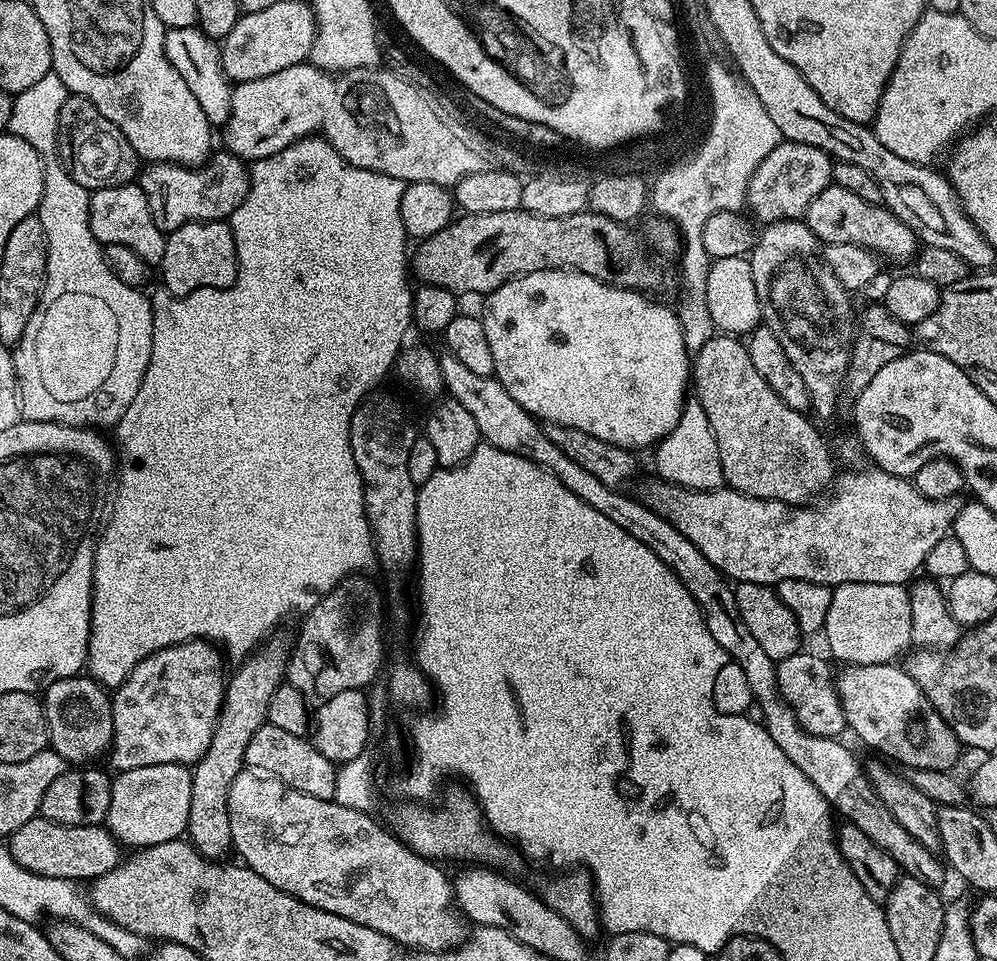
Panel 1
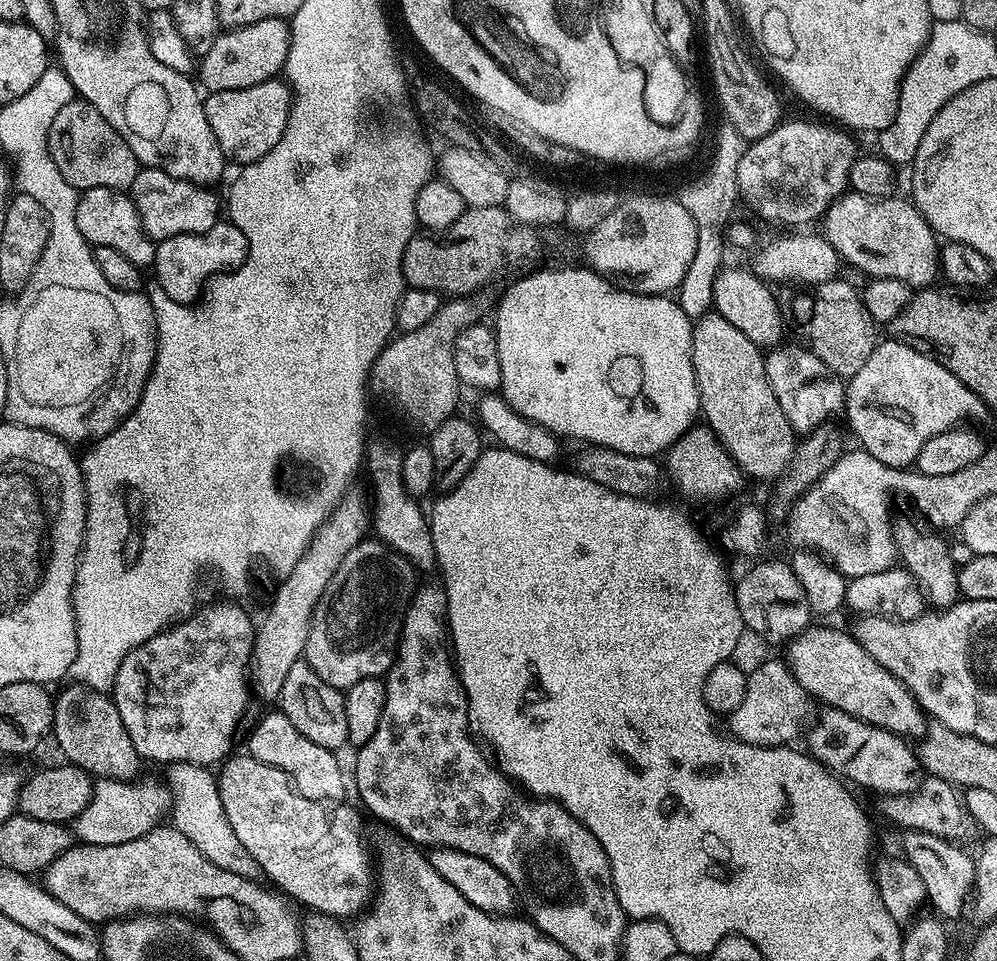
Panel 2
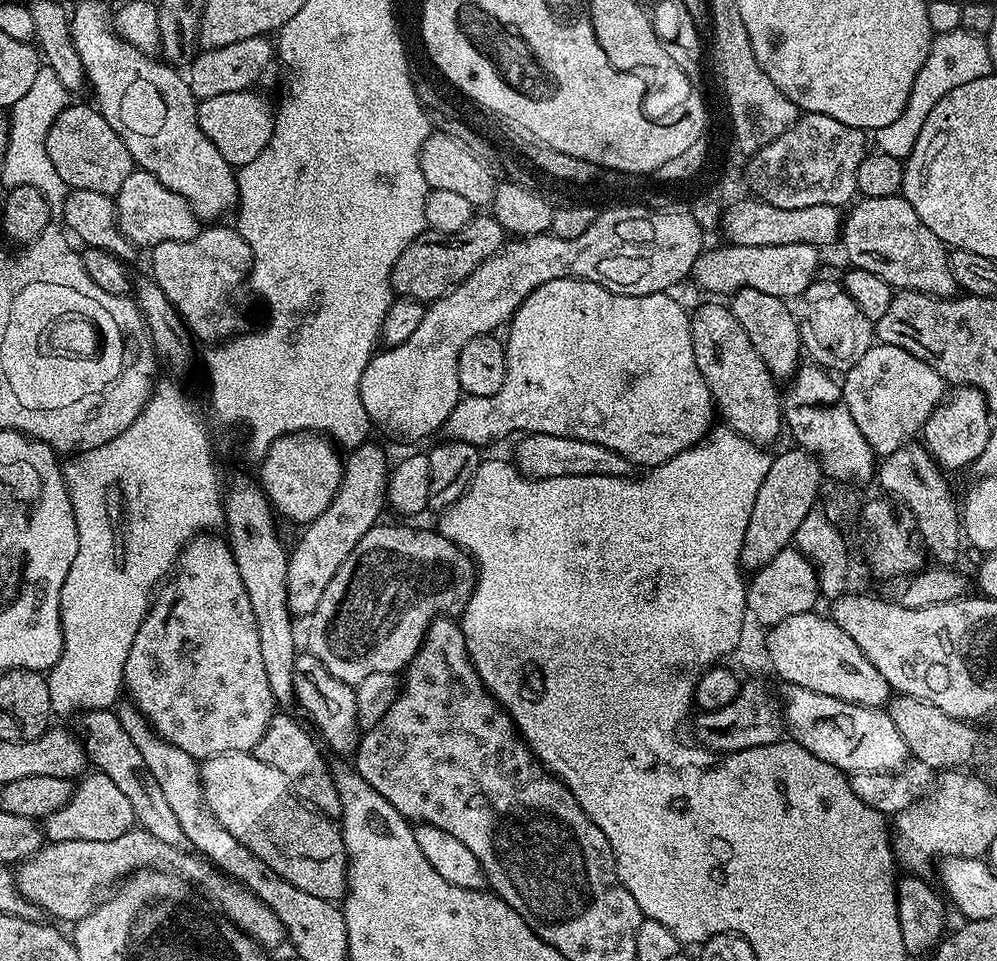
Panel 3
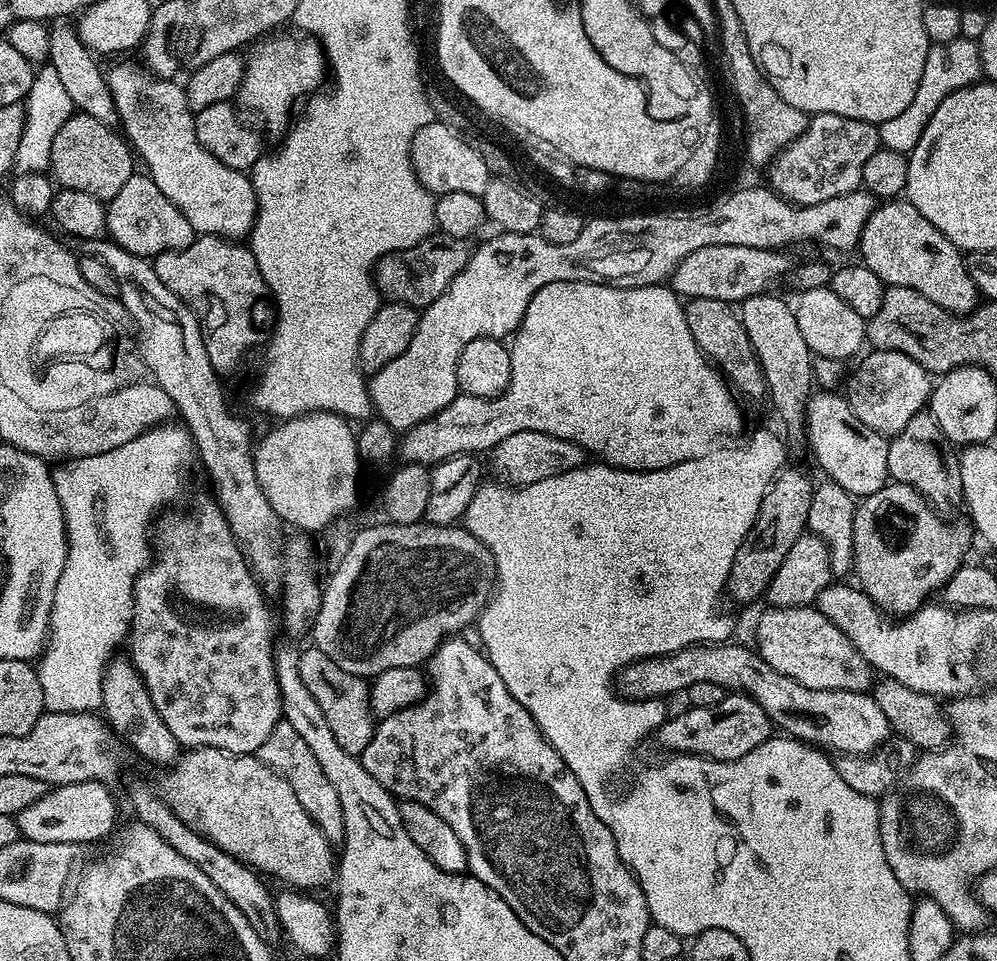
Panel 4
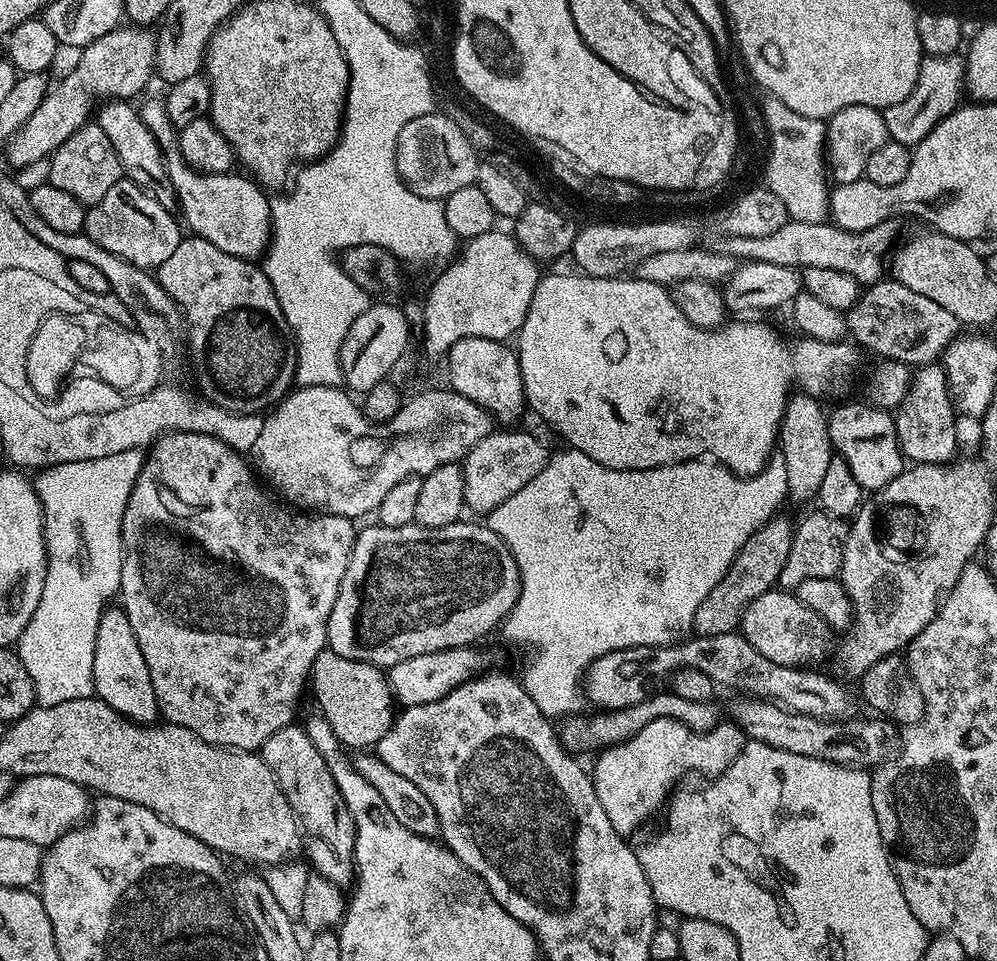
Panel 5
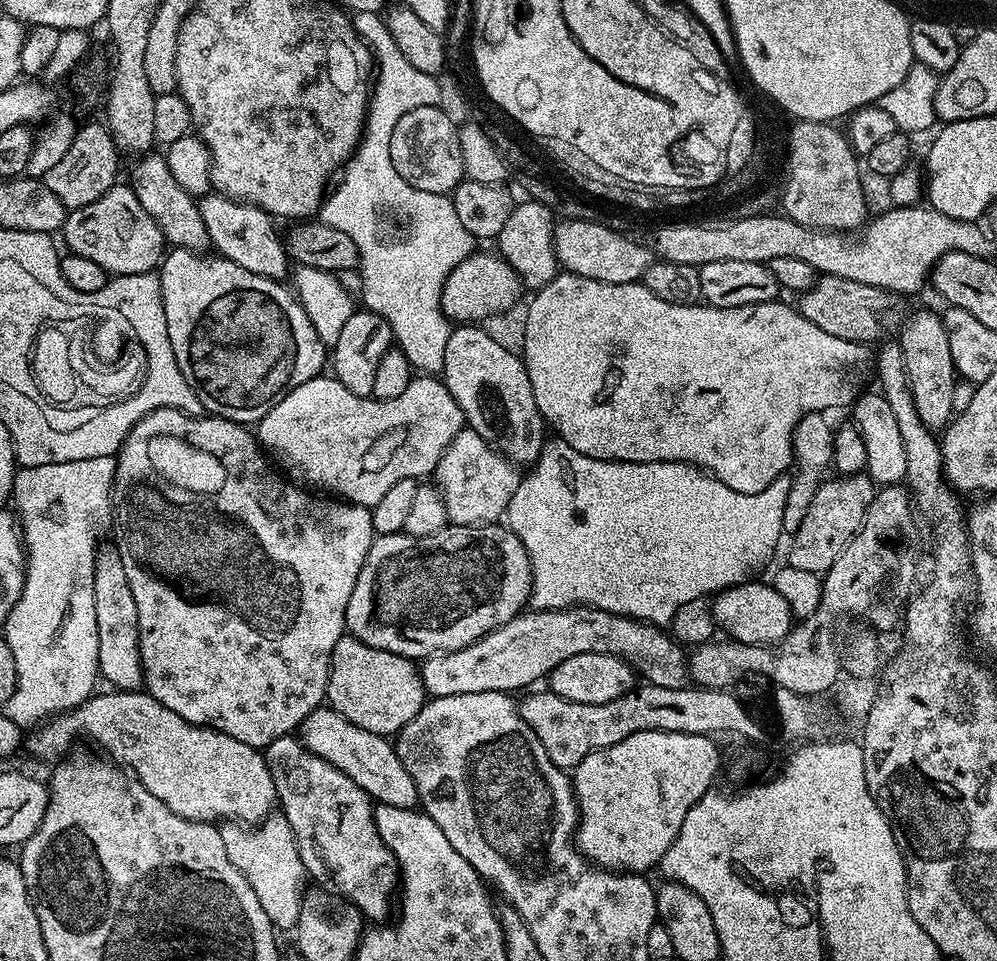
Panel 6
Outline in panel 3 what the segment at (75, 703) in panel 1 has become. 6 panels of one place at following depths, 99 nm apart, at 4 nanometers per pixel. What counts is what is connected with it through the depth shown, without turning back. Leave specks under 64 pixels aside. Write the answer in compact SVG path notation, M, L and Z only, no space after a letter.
M90 708L81 711L78 719L78 736L83 743L87 763L95 771L106 774L106 778L110 778L110 782L114 782L114 786L118 786L118 790L122 790L122 794L130 798L130 806L136 815L136 824L154 834L154 838L166 842L168 846L184 848L188 844L186 834L182 834L182 826L178 826L178 818L166 803L158 782L154 782L150 770L146 770L146 761L143 760L138 746L134 746L130 734L122 730L119 715L106 708Z

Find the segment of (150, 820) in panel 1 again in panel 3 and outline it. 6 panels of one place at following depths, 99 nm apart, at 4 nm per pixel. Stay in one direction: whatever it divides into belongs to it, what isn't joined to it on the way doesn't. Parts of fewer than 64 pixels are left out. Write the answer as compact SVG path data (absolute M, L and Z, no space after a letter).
M92 770L79 783L73 787L72 797L66 802L66 806L54 810L54 814L45 816L42 821L42 831L51 843L75 840L110 842L113 838L122 838L122 834L134 827L136 815L130 806L130 798L126 798L126 794L122 794L122 790L118 790L118 786L114 786L114 782L106 778L106 774Z

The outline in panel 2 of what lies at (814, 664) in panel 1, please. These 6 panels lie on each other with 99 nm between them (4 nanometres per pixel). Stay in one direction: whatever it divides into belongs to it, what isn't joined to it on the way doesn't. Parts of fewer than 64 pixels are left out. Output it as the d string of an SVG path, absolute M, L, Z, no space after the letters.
M768 660L748 672L746 699L730 717L730 732L735 739L759 748L779 748L791 745L792 739L809 727L814 697L800 684L792 668L780 660Z

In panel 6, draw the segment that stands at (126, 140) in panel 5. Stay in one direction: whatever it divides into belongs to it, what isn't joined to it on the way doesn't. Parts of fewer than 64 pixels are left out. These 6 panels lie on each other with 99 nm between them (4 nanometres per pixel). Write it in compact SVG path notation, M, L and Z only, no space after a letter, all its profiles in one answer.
M144 154L137 159L140 161L132 168L130 187L136 192L138 202L142 202L142 210L146 210L146 214L150 214L154 222L158 222L165 241L172 248L185 248L197 254L207 253L210 241L206 222L202 222L197 197L191 196L186 190L182 190L182 186L178 186L178 182L174 182L174 178L168 172L165 157L156 155Z

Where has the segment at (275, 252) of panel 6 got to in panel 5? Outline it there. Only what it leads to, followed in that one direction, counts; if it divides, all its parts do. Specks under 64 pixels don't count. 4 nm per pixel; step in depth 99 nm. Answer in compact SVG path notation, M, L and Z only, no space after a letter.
M163 99L148 100L144 105L141 103L138 111L142 122L146 122L150 134L154 134L164 151L164 165L176 191L178 212L187 231L191 235L201 236L206 242L214 242L214 246L218 246L218 250L226 250L226 254L259 261L272 243L272 202L269 193L247 175L197 172L188 165L177 144L178 129L170 122Z

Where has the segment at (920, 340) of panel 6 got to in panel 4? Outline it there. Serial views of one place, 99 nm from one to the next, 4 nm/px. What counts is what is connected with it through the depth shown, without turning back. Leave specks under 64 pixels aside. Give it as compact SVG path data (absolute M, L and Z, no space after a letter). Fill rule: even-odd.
M931 411L919 412L901 432L888 441L888 474L895 483L917 488L937 512L947 513L947 508L961 507L964 491L960 461L955 451L946 447L938 422ZM945 448L945 449L944 449Z

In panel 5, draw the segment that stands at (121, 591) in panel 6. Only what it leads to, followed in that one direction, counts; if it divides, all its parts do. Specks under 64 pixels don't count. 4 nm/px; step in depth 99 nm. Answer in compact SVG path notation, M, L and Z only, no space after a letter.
M109 606L100 615L98 634L94 642L92 691L96 699L106 702L106 706L118 710L118 714L122 714L127 720L133 720L135 724L151 726L161 719L146 658L142 658L142 650L138 650L134 626L130 626L130 618L126 618L123 607Z

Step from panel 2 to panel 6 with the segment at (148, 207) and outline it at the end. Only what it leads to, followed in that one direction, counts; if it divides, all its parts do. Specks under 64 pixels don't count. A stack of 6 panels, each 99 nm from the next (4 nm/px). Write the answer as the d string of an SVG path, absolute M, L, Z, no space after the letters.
M117 182L98 202L90 202L90 206L73 208L64 219L62 237L68 243L68 252L78 254L82 258L91 258L93 262L98 262L102 270L106 270L113 277L137 276L143 272L150 272L159 269L166 255L166 241L158 222L142 210L142 202L138 202L136 192L127 183Z

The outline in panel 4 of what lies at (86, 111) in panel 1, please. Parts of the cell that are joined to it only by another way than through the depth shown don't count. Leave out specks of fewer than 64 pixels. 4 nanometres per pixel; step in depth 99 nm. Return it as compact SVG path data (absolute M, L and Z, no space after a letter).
M77 111L65 122L54 137L50 150L50 172L60 188L82 190L82 194L94 194L101 202L107 202L126 186L134 174L134 152L127 139L110 124L104 124L90 114Z

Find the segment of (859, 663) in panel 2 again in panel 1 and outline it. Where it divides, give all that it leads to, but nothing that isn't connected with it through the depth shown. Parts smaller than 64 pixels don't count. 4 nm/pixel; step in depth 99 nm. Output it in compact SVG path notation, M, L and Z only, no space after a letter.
M893 662L890 664L871 664L862 666L853 664L839 669L836 676L836 689L842 702L842 710L846 714L846 722L850 732L853 732L862 743L876 752L881 752L889 761L897 760L905 764L908 770L938 770L946 772L955 769L956 759L960 756L962 745L954 734L954 730L934 710L932 703L922 694L918 682L910 678L910 674L900 665Z

